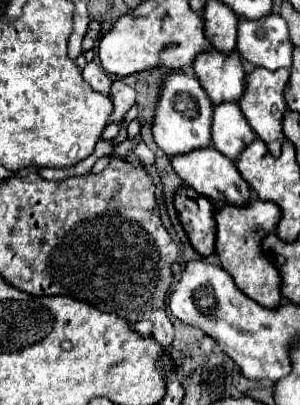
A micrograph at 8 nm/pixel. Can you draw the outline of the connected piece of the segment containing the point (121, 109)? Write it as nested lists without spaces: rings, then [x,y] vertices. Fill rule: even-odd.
[[[115,80],[111,84],[111,94],[109,96],[111,96],[113,106],[115,106],[113,116],[111,116],[113,122],[121,120],[125,116],[125,112],[135,104],[135,92],[133,92],[133,88],[129,88],[123,80]]]

